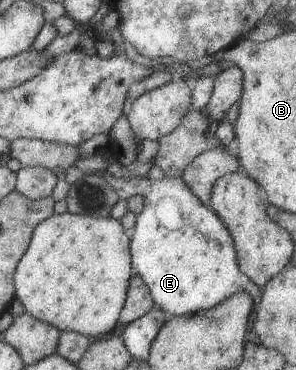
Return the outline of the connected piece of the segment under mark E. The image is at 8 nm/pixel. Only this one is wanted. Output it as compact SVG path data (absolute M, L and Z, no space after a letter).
M145 176L129 180L131 181L125 183L129 191L143 197L143 209L136 216L132 230L128 232L132 274L141 277L141 281L147 285L156 308L170 317L187 314L195 316L201 310L221 303L237 291L249 293L255 303L260 301L261 289L254 285L245 273L241 273L237 265L237 251L223 221L187 189L181 177L151 181Z

